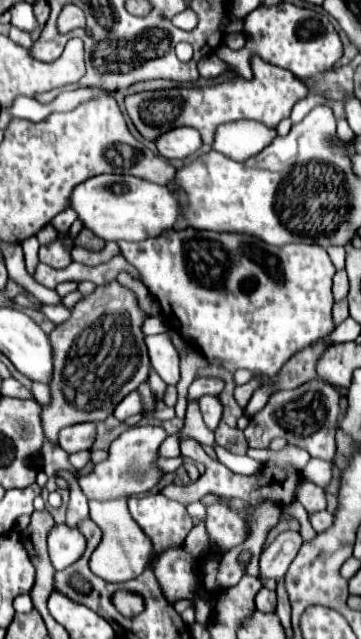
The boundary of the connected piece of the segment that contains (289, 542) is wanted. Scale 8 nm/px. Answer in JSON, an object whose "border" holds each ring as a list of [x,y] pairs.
{"border":[[[296,531],[280,533],[260,555],[260,581],[266,581],[266,579],[278,581],[280,577],[284,577],[300,545],[302,545],[300,533]]]}

